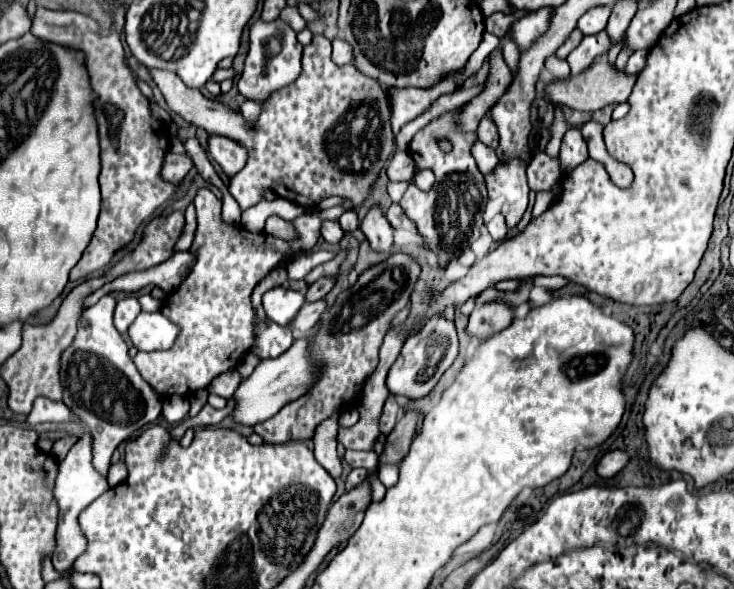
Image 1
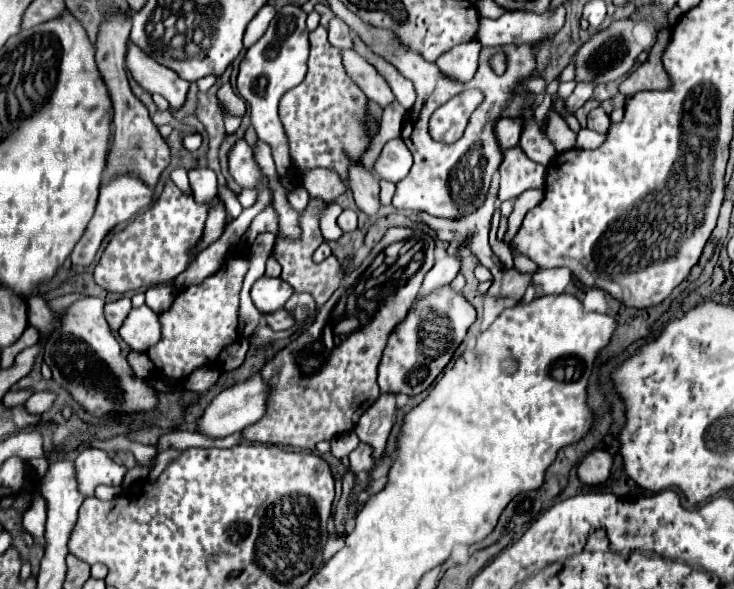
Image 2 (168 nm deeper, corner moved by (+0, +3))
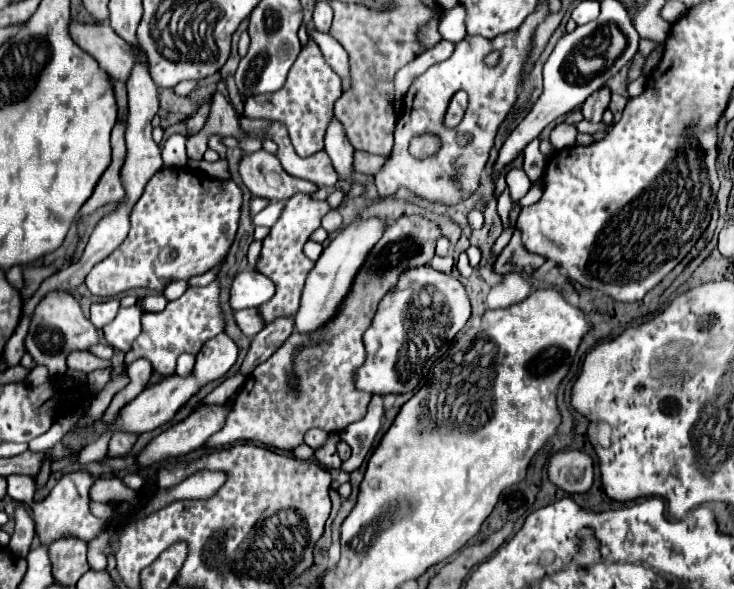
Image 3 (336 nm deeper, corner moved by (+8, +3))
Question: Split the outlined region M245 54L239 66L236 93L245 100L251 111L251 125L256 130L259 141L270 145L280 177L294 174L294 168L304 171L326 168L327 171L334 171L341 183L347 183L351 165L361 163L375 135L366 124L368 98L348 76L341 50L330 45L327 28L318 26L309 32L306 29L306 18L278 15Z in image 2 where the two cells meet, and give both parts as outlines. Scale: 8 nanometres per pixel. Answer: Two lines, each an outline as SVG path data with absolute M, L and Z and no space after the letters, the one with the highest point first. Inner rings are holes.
M275 16L263 36L246 50L244 60L240 62L236 93L245 100L251 111L251 125L258 134L259 141L269 144L280 177L294 174L286 147L285 130L279 118L279 102L291 88L304 80L309 58L309 31L306 18Z
M318 26L309 32L309 58L307 73L304 80L295 88L291 88L282 96L278 115L285 130L286 147L289 149L289 159L293 169L313 171L316 168L326 168L334 171L340 177L341 183L349 180L349 171L353 163L361 163L364 153L371 147L375 135L366 124L368 98L360 86L348 76L342 60L341 50L330 45L327 28Z

